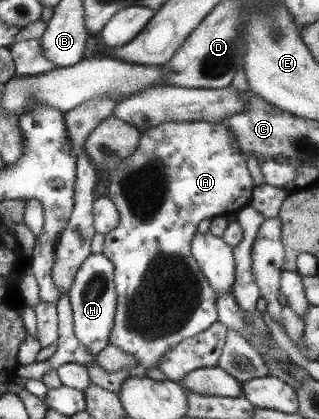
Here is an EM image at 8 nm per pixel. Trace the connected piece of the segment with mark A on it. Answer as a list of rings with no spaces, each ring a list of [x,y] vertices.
[[[203,121],[161,122],[145,129],[140,133],[140,143],[133,154],[119,161],[108,176],[100,178],[105,182],[104,196],[113,202],[119,217],[117,226],[103,235],[102,246],[105,258],[113,264],[116,292],[109,345],[133,357],[134,366],[111,374],[96,369],[95,364],[86,366],[86,370],[91,384],[117,396],[125,379],[145,378],[145,371],[156,368],[163,354],[216,322],[216,294],[191,256],[191,239],[200,220],[235,213],[247,205],[255,185],[231,131],[221,124]]]

